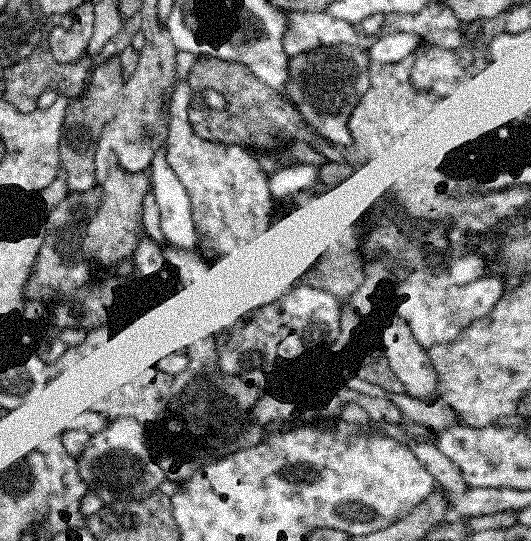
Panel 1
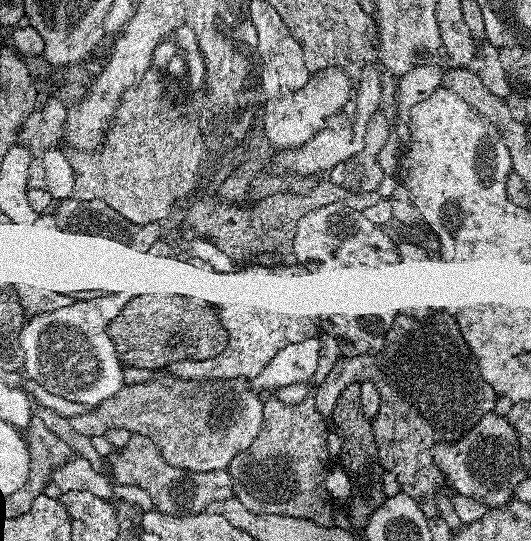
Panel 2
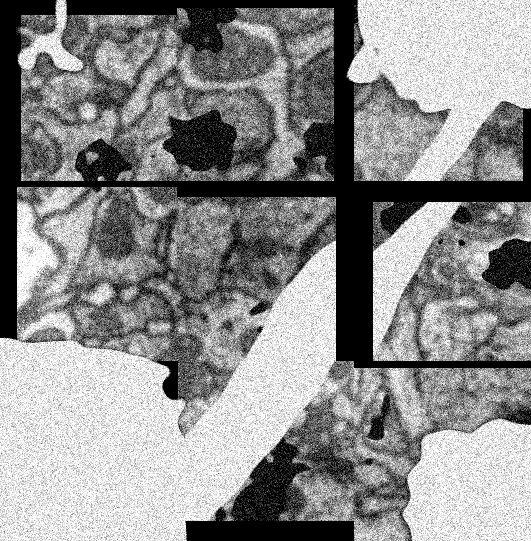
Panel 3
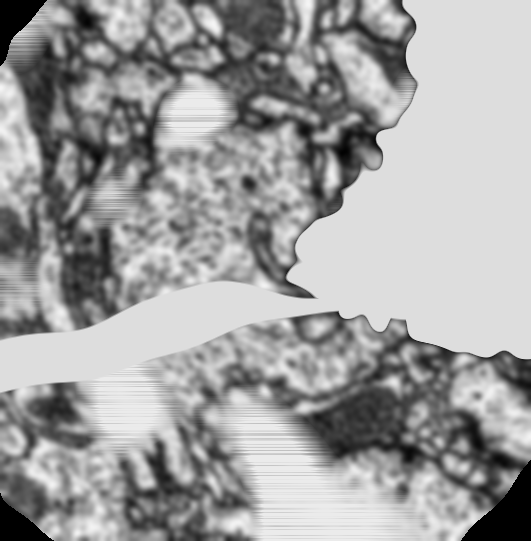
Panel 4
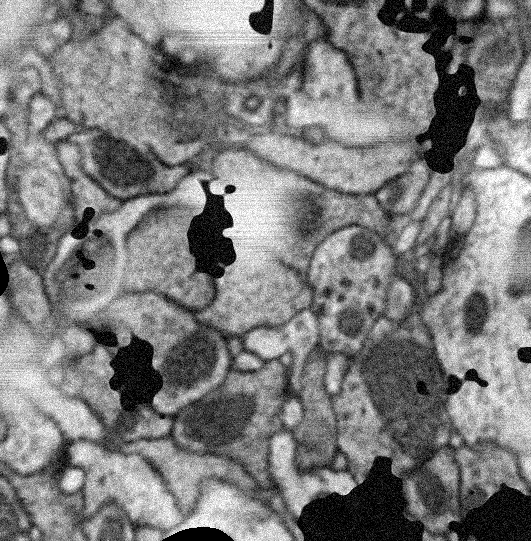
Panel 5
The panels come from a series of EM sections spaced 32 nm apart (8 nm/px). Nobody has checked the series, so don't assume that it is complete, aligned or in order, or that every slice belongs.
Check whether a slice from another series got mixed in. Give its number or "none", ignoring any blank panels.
4

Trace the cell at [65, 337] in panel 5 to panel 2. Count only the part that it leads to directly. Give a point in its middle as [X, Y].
[118, 436]

